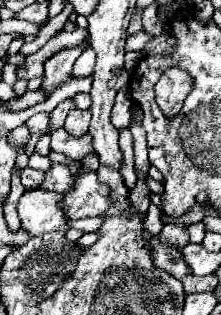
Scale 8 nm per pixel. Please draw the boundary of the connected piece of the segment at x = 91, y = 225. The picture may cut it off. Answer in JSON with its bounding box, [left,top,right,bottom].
[67,217,99,231]

